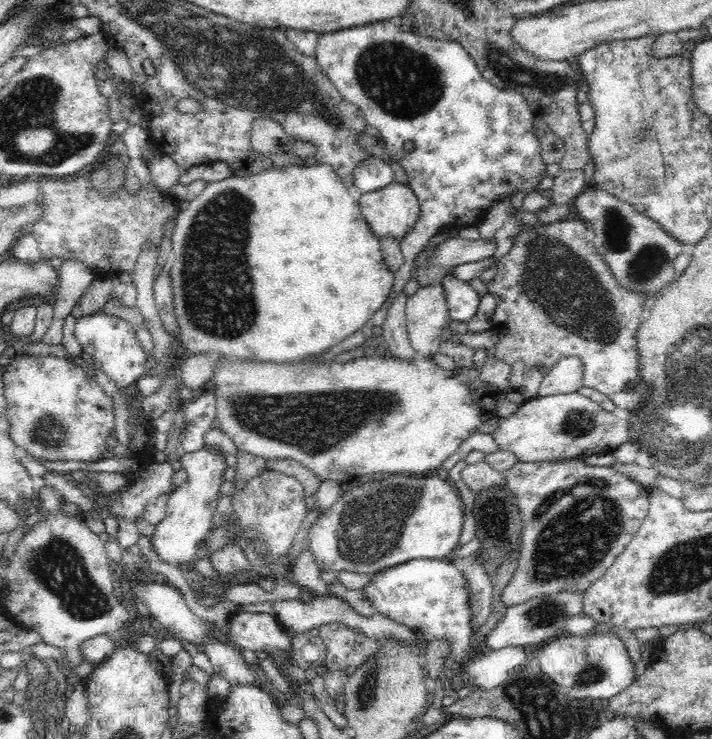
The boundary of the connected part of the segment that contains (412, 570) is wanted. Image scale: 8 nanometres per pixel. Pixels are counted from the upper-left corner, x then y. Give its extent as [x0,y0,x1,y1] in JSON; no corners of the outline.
[361,559,475,663]

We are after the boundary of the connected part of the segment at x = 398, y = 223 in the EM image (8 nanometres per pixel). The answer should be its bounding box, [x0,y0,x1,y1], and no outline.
[356,183,420,241]

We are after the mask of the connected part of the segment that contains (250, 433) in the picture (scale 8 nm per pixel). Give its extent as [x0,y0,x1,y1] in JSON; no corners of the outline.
[208,350,511,485]

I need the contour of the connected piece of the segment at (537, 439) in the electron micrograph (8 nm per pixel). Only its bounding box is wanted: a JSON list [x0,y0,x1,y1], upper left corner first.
[492,391,631,462]

